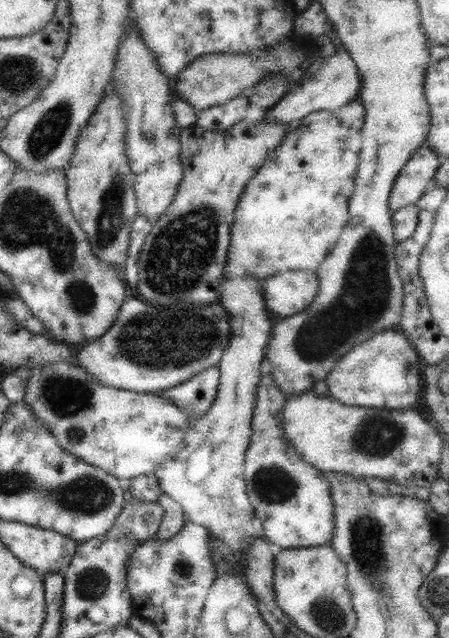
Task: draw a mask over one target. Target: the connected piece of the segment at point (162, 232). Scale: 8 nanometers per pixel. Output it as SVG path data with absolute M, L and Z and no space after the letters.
M249 104L245 118L227 130L204 130L196 124L189 126L187 129L180 129L180 159L183 167L183 180L181 180L181 184L177 189L177 194L173 197L169 208L165 209L165 212L154 222L151 232L149 232L143 246L141 247L139 258L137 258L138 279L136 287L137 290L139 290L139 294L145 298L145 302L155 306L171 308L172 306L182 306L184 304L209 305L215 304L219 300L219 296L222 293L223 276L227 268L226 256L231 240L230 230L233 222L233 213L237 208L241 193L243 192L243 189L245 189L247 182L257 174L257 170L260 169L264 160L281 144L281 142L283 142L283 139L287 134L286 132L289 123L266 120L267 113L268 109L261 109L258 106Z

